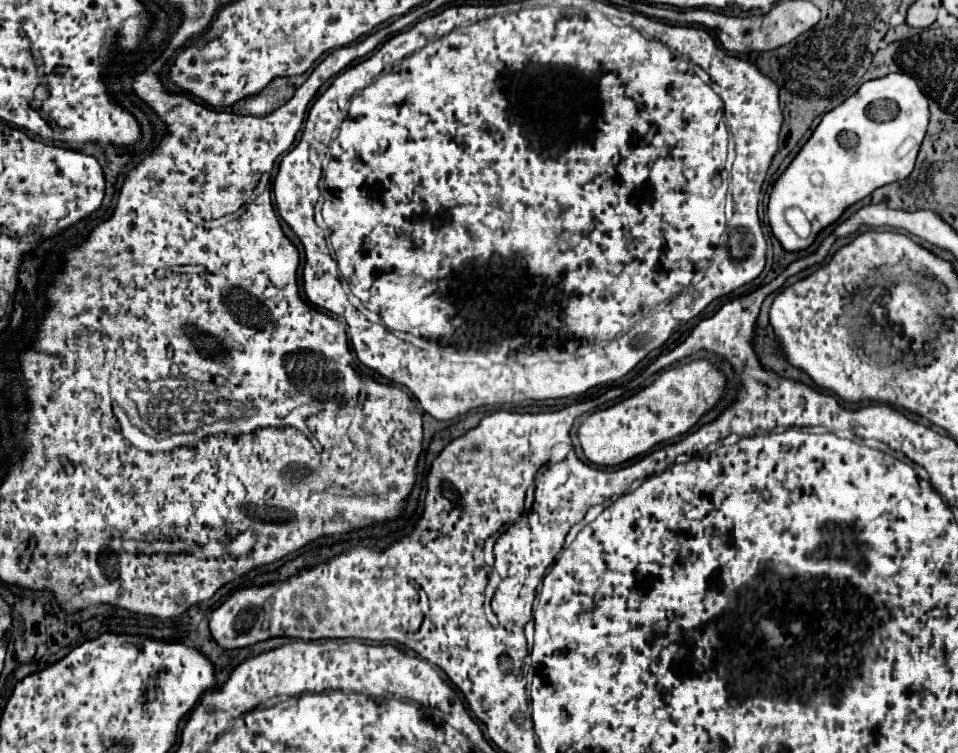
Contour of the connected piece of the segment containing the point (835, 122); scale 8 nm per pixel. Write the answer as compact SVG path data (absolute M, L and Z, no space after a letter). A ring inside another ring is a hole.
M890 73L864 81L854 95L828 111L800 153L778 177L770 191L768 219L774 237L786 251L806 249L814 237L798 237L784 221L784 211L800 207L812 223L814 235L834 223L846 207L874 189L908 177L928 125L928 99L906 73Z

